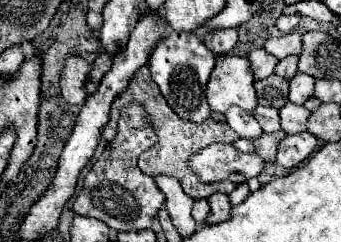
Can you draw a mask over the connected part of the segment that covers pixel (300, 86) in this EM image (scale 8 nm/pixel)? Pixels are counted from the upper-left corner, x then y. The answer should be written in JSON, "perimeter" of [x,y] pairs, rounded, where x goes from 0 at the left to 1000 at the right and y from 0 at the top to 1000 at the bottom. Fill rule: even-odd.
{"perimeter":[[[871,302],[853,335],[848,335],[848,417],[865,434],[889,434],[912,393],[918,393],[918,360],[924,360],[924,326],[912,326],[912,310],[889,310]]]}

